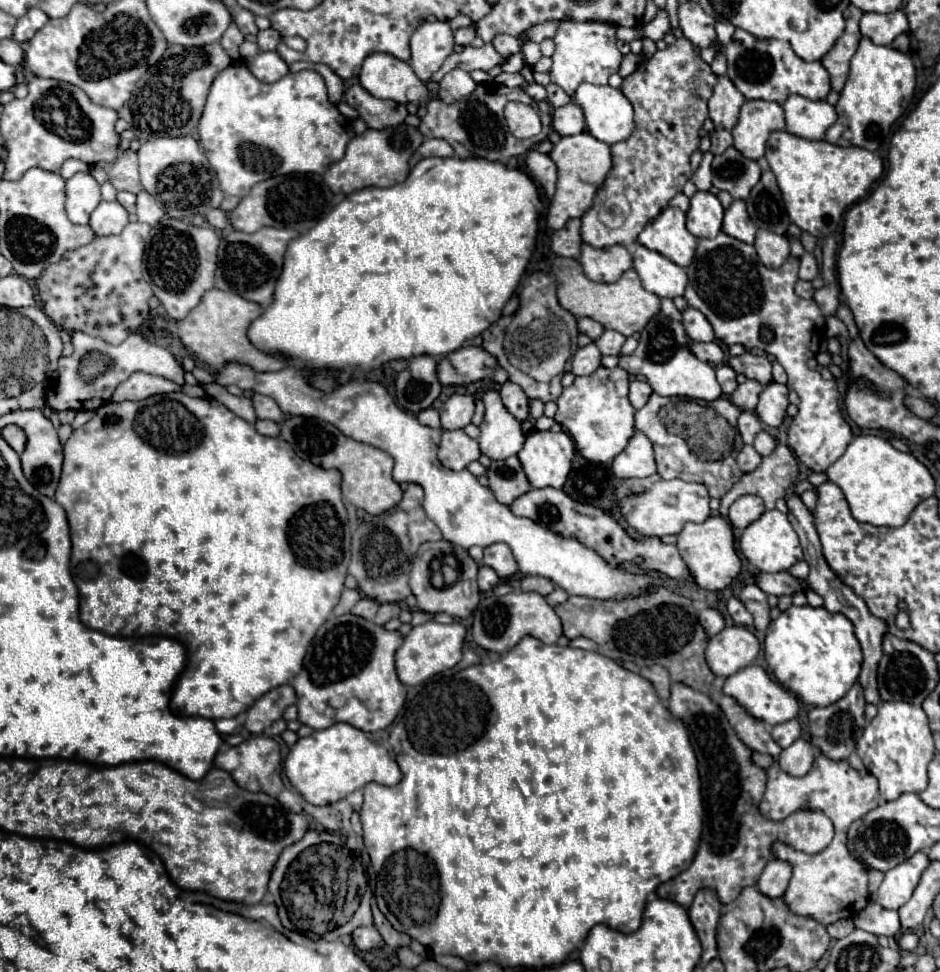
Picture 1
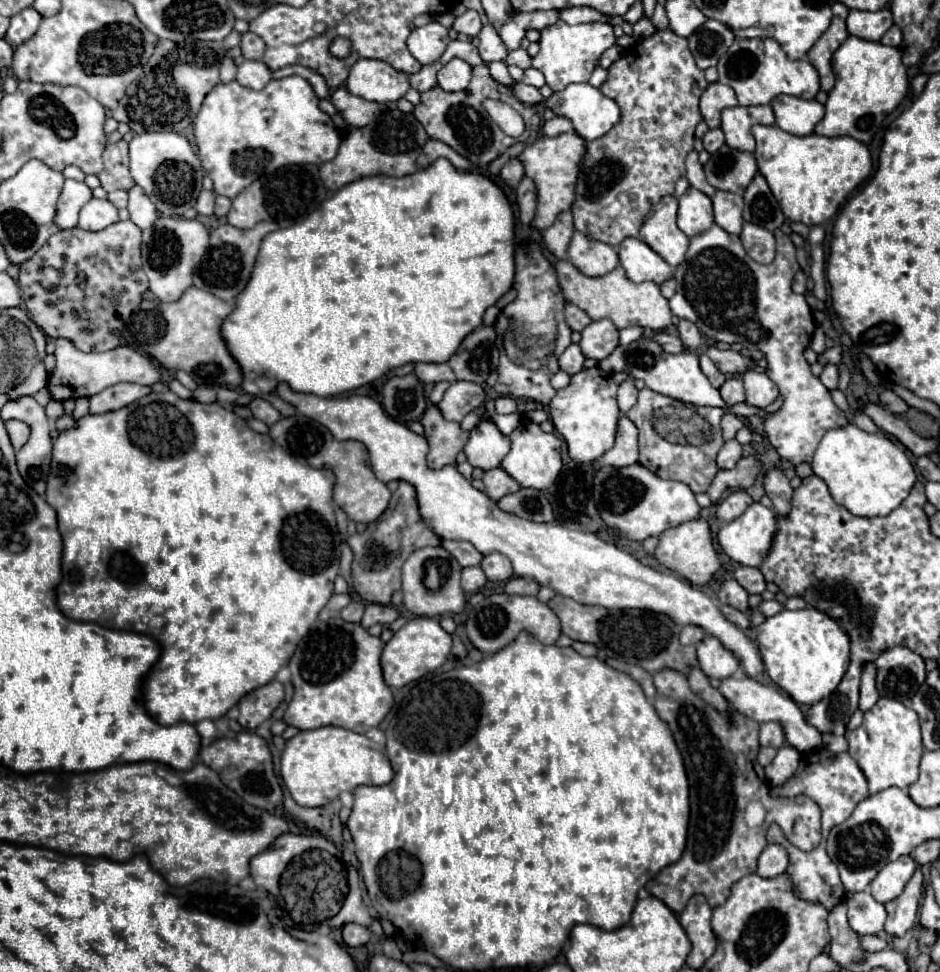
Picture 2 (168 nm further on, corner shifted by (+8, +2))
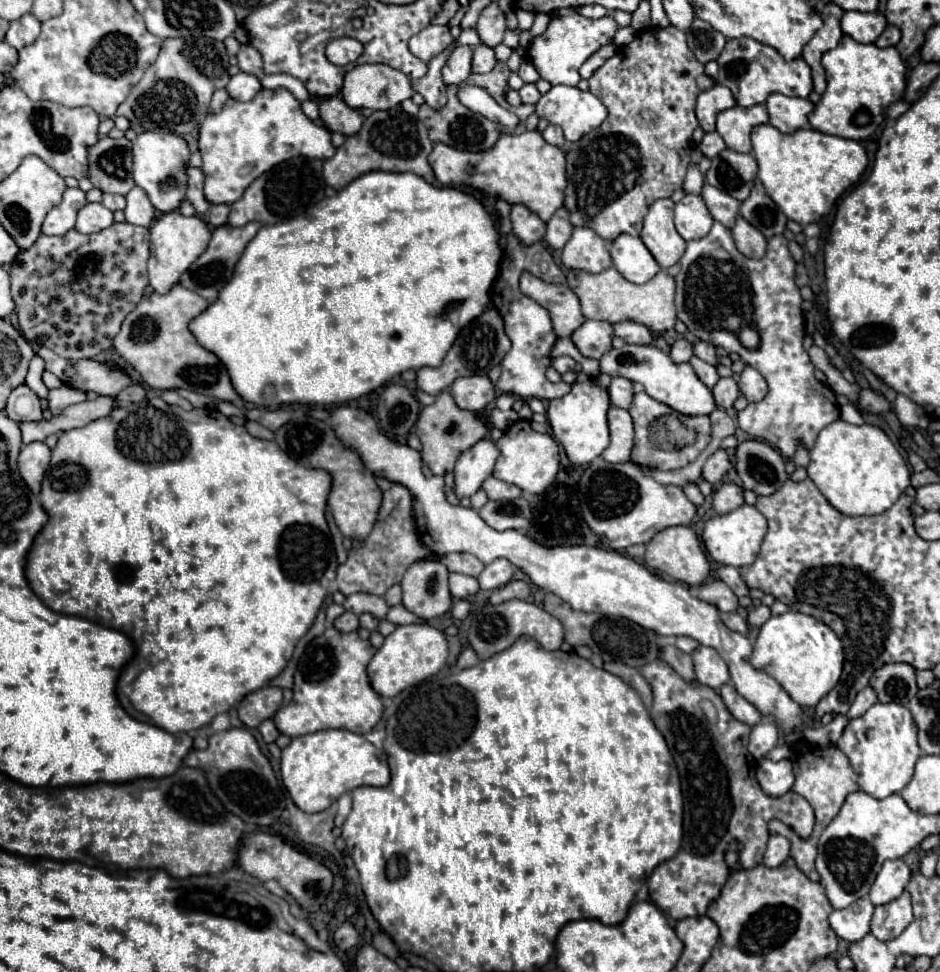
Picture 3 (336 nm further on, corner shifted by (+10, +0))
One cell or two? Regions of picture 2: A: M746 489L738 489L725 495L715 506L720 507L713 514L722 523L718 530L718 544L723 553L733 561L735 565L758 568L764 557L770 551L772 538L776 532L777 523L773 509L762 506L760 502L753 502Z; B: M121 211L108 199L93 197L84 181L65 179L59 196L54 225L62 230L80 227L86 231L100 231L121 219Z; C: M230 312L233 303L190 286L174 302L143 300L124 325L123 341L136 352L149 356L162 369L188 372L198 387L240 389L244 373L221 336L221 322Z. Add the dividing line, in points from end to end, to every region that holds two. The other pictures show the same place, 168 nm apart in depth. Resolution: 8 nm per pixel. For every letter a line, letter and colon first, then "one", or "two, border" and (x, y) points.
A: two, border (753, 503), (740, 515), (722, 524)
B: two, border (92, 196), (79, 210), (77, 226)
C: one

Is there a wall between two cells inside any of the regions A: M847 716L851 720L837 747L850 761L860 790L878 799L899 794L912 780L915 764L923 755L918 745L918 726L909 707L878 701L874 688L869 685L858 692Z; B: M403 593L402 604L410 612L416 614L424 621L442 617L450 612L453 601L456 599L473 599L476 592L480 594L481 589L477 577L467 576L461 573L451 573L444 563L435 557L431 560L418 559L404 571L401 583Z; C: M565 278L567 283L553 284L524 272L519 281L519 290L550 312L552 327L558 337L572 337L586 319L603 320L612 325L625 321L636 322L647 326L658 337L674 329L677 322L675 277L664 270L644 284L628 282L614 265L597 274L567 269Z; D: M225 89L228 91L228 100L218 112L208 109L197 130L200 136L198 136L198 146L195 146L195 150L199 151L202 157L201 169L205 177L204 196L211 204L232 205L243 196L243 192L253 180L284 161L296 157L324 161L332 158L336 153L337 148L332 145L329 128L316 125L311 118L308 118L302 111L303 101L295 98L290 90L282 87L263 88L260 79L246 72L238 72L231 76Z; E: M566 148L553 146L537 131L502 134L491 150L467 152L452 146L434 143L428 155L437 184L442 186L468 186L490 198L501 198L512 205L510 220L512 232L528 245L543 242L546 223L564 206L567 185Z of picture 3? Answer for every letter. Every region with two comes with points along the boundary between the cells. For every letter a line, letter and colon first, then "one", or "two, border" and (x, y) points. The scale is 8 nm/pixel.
A: two, border (878, 701), (861, 715), (851, 719)
B: two, border (450, 572), (448, 575), (448, 587), (454, 599)
C: two, border (567, 283), (567, 287), (578, 299), (581, 313), (586, 318)
D: two, border (263, 88), (249, 100), (229, 97)
E: two, border (512, 205), (514, 203), (524, 203), (545, 223)

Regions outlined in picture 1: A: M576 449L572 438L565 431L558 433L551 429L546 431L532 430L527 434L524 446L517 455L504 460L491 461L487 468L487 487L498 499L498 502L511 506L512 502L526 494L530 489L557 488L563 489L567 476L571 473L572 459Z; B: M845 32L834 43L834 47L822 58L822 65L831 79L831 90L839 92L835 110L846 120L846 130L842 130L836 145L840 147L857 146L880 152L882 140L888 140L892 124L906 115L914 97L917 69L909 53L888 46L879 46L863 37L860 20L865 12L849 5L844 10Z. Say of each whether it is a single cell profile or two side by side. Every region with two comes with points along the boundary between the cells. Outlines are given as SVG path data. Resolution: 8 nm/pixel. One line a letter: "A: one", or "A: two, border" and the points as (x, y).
A: two, border (517, 454), (517, 458), (532, 488)
B: two, border (862, 36), (849, 60), (846, 81), (840, 92)

